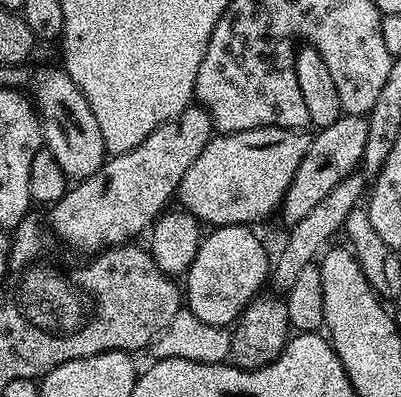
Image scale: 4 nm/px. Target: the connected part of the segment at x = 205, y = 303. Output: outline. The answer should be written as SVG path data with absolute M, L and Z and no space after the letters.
M218 225L211 230L212 233L203 238L198 247L198 255L194 255L194 263L186 274L186 308L203 323L218 326L231 326L236 318L243 313L244 308L253 301L265 288L270 277L270 253L264 250L264 245L252 234L253 230L247 225Z

